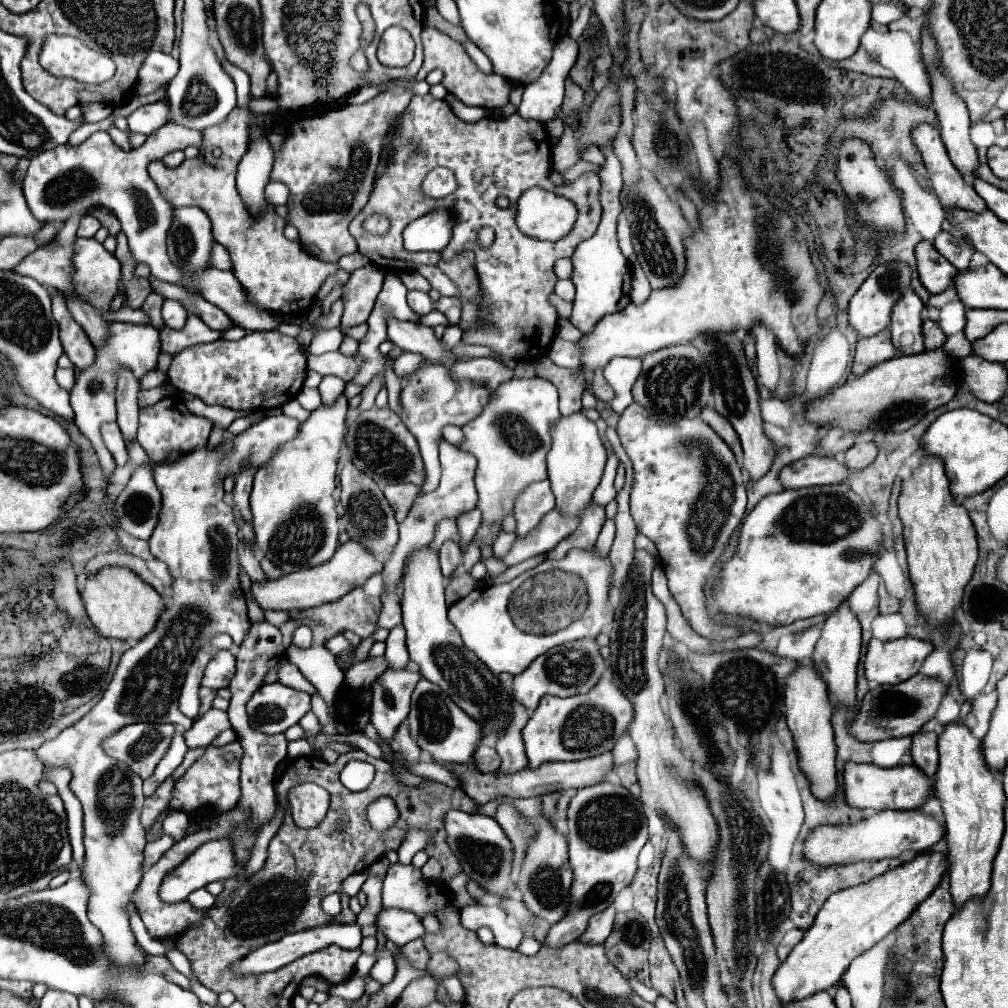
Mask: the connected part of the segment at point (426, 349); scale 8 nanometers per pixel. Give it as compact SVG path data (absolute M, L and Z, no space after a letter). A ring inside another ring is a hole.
M395 317L387 319L387 337L401 347L403 351L419 353L427 361L457 361L451 355L451 349L445 347L435 335L431 327L413 321L399 321Z

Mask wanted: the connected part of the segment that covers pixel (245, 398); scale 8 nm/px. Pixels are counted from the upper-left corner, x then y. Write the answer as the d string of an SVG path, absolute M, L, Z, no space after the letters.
M253 331L239 341L217 339L183 349L173 357L167 371L169 383L197 395L207 405L223 405L229 409L273 409L297 397L307 375L307 359L293 337L277 331Z

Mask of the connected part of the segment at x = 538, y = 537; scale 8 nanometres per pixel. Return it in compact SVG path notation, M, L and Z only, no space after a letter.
M551 511L551 515L547 515L547 519L543 519L543 523L539 523L539 527L535 527L531 535L527 535L527 539L517 539L513 543L511 551L507 553L507 557L503 557L503 561L507 565L517 565L533 555L543 555L551 551L555 543L571 535L577 525L579 519L563 519L563 515Z

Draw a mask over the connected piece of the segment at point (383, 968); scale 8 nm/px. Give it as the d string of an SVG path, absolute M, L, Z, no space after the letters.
M383 951L371 969L371 977L375 977L381 985L387 985L393 981L393 975L395 975L395 963L391 959L391 953Z

